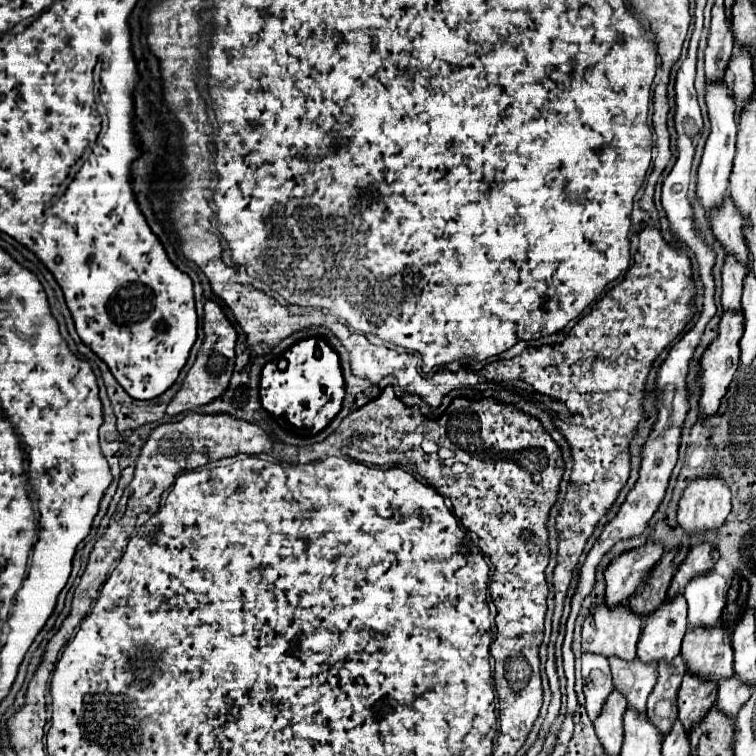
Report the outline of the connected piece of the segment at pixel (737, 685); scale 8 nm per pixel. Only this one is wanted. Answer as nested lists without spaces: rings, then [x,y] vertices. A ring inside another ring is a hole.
[[[737,675],[729,679],[721,679],[719,683],[719,693],[717,693],[717,707],[727,715],[727,717],[737,717],[737,709],[749,699],[753,685],[741,681]]]

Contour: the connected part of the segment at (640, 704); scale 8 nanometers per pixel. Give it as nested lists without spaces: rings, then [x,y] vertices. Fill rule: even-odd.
[[[609,657],[613,685],[627,697],[627,703],[645,717],[645,703],[657,681],[657,663],[645,663],[641,659],[623,661],[619,657]]]

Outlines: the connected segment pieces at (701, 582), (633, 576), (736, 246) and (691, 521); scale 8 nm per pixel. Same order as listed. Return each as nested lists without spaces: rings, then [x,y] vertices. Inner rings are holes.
[[[711,569],[703,575],[693,577],[683,595],[689,605],[689,625],[713,627],[719,623],[725,607],[727,579],[717,569]]]
[[[647,541],[641,547],[635,547],[631,551],[625,551],[617,555],[605,569],[605,601],[609,607],[625,605],[629,599],[629,593],[637,591],[637,585],[645,581],[645,573],[653,569],[653,565],[663,555],[663,543]]]
[[[725,197],[721,209],[713,209],[709,213],[711,229],[715,237],[723,243],[727,253],[733,253],[739,261],[749,261],[749,249],[743,237],[743,215],[735,209],[731,197]]]
[[[717,475],[693,479],[681,499],[677,519],[685,531],[717,529],[731,513],[731,491]]]

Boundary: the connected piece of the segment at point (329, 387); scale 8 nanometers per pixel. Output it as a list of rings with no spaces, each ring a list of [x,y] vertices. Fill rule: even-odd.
[[[309,337],[295,343],[283,355],[263,367],[259,399],[261,407],[285,429],[309,429],[313,435],[323,431],[341,411],[345,383],[339,357],[329,349],[325,339]]]

